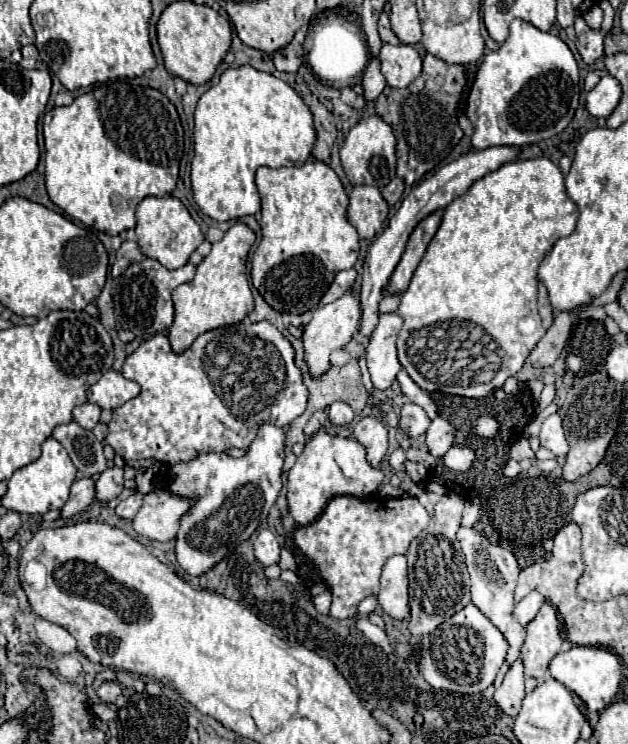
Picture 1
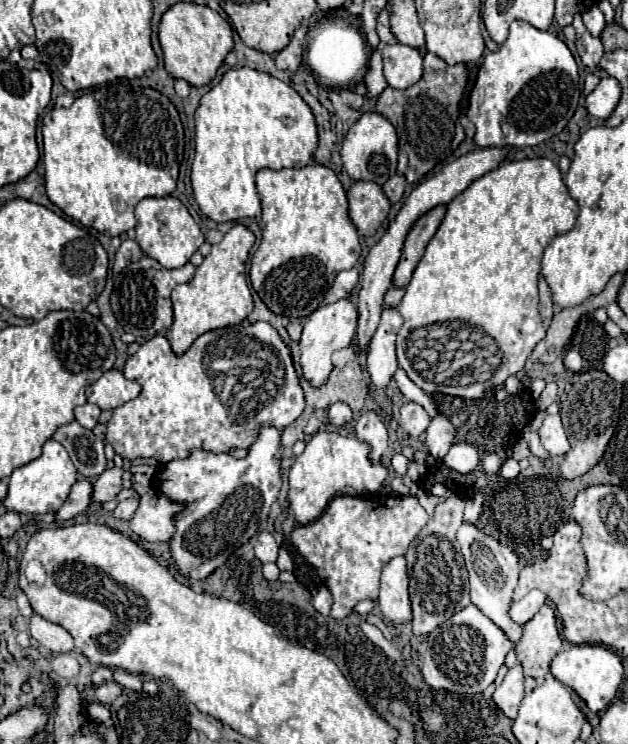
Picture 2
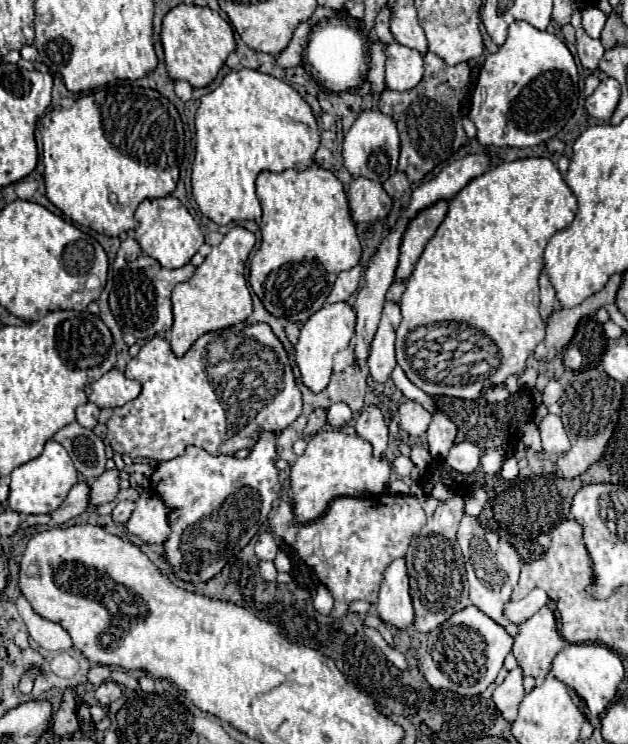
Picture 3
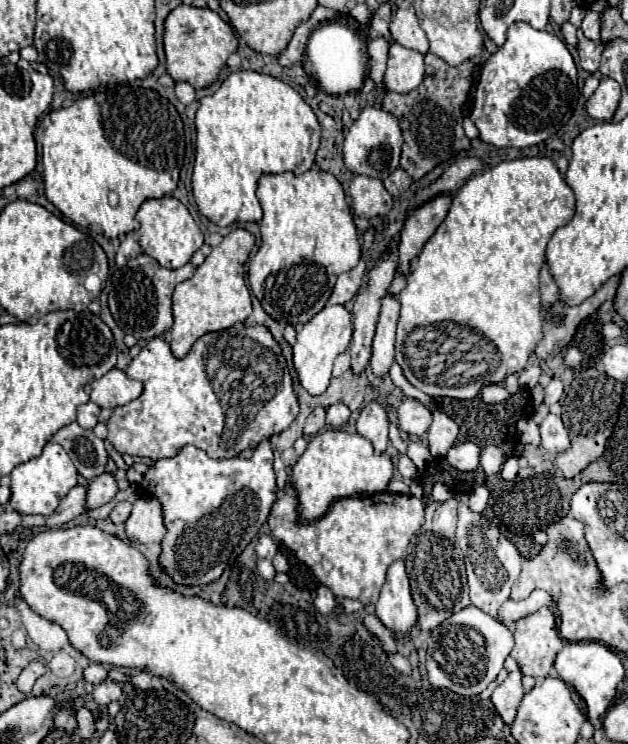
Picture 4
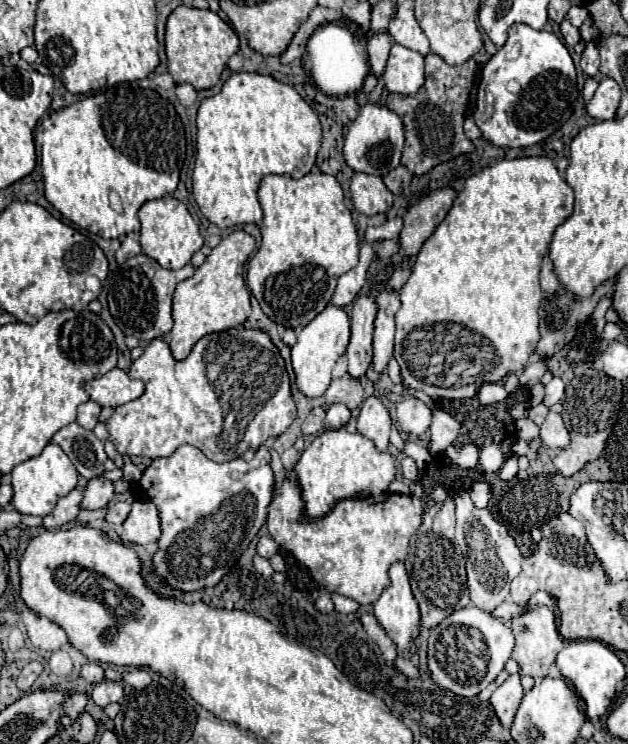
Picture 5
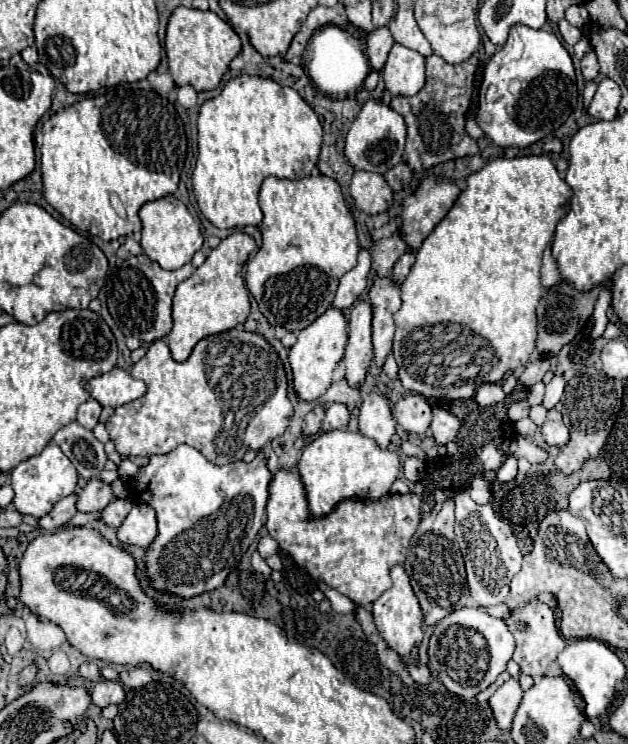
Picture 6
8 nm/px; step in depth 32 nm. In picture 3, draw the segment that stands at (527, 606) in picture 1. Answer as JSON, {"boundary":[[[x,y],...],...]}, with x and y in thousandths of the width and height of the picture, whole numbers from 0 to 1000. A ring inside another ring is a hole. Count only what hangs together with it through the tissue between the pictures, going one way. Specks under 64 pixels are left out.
{"boundary":[[[852,790],[831,806],[825,809],[809,809],[803,819],[804,828],[820,839],[831,839],[841,831],[847,831],[866,812],[877,809],[874,801],[866,798],[866,794]]]}

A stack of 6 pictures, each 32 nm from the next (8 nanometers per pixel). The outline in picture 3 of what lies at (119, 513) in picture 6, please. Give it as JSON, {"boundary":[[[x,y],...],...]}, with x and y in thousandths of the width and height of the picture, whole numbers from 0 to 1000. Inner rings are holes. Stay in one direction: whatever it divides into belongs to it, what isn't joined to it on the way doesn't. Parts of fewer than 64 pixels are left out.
{"boundary":[[[197,672],[197,675],[188,675],[188,680],[185,680],[182,688],[178,688],[178,696],[182,696],[185,702],[204,702],[207,694],[210,694],[210,688],[213,688],[213,675]]]}

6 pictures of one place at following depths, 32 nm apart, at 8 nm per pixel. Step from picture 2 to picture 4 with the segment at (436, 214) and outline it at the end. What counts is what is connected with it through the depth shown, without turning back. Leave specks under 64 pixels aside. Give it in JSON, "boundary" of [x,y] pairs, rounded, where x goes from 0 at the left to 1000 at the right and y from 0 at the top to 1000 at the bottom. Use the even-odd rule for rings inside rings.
{"boundary":[[[697,263],[688,272],[662,280],[650,288],[650,293],[643,296],[643,306],[637,312],[634,368],[653,366],[656,352],[672,339],[672,331],[682,325],[682,320],[704,301],[704,296],[717,280],[717,269],[720,269],[717,263]]]}

